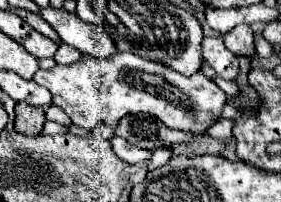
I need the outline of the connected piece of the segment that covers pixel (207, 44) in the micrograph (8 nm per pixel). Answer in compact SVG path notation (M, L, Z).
M210 36L202 40L202 54L206 62L216 70L216 74L224 80L236 80L238 76L238 58L230 54L230 50L224 46L220 36Z

